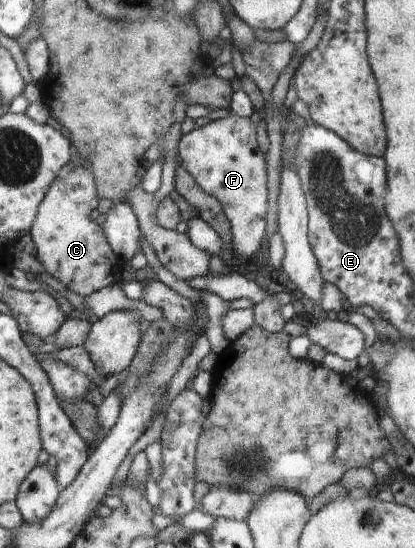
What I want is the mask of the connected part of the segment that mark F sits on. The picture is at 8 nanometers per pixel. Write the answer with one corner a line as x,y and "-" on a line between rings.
233,112
225,118
209,122
182,136
179,159
205,189
217,197
231,225
232,255
235,260
251,260
265,237
267,189
265,189
265,155
257,145
255,123
250,117
237,117

